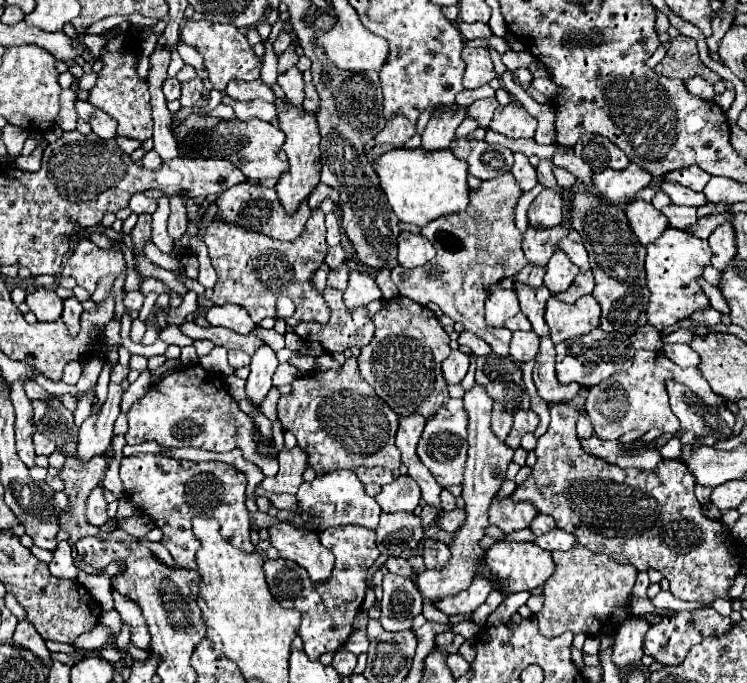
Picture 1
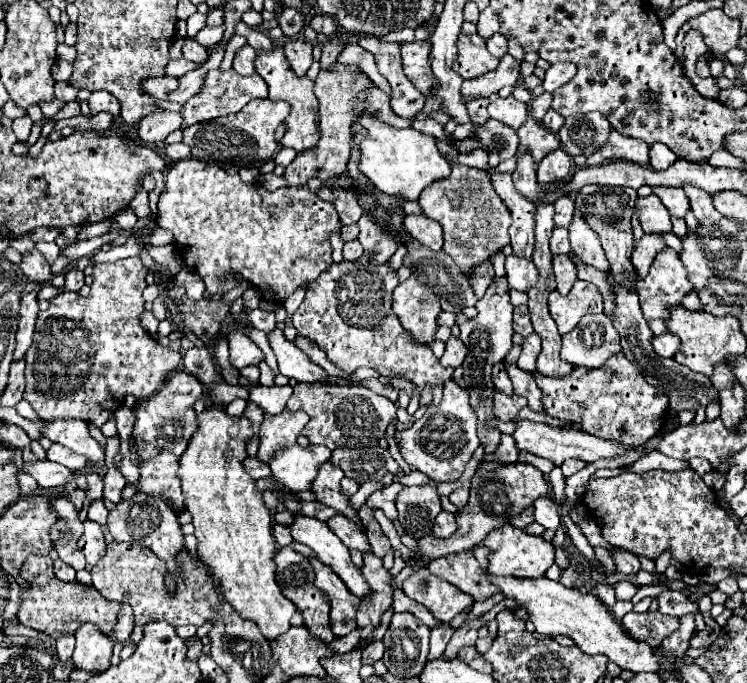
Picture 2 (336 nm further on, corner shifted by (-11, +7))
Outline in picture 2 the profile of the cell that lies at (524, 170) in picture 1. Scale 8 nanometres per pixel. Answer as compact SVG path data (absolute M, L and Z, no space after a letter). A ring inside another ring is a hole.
M528 115L526 123L516 131L520 137L520 149L518 153L530 151L532 159L538 163L546 153L554 151L560 147L560 141L556 139L556 135L548 129L544 129L542 123L538 123L534 117Z

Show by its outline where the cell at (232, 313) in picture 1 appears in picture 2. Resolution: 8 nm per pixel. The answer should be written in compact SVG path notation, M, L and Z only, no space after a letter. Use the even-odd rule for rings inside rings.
M280 329L268 333L270 347L278 357L278 369L288 379L296 379L298 383L328 383L328 375L322 367L314 365L306 353L296 349L292 341L284 337Z

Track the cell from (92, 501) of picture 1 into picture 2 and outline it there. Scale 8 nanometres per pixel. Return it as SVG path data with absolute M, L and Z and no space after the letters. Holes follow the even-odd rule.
M84 521L84 535L78 541L78 547L84 553L86 561L90 565L96 565L106 553L106 541L104 541L102 527L94 521Z

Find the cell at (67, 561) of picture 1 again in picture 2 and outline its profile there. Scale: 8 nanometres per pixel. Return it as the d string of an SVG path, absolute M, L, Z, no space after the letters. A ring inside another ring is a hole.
M56 559L54 561L54 575L60 579L60 581L74 581L76 579L76 571L72 567L68 567L62 559Z

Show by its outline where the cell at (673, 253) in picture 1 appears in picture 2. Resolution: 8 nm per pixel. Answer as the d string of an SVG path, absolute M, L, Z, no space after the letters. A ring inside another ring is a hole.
M674 249L660 251L644 281L638 283L640 307L646 321L666 319L670 305L680 305L682 297L692 289L686 267Z

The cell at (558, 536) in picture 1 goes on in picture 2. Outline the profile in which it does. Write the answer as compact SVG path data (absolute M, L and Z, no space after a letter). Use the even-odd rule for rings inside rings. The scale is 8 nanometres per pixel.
M540 497L532 503L534 507L534 521L540 523L544 529L558 529L560 527L560 511L558 511L558 505L548 499L548 497Z

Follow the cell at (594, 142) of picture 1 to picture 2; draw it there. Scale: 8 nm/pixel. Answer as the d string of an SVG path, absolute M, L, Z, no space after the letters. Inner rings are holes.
M580 113L564 119L558 131L562 149L570 155L590 155L606 145L610 123L600 113Z

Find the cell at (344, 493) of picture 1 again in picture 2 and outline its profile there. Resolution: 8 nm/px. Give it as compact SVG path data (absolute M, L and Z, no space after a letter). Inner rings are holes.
M284 447L278 449L270 461L272 475L278 479L280 485L292 489L292 491L306 491L312 485L312 479L316 477L316 469L320 463L330 459L328 447Z

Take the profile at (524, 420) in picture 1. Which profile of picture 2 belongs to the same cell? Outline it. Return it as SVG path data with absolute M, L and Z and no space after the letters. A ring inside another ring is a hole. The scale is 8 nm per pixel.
M494 391L494 415L500 421L510 421L518 415L518 411L526 407L524 397L520 395L504 395L500 391Z

